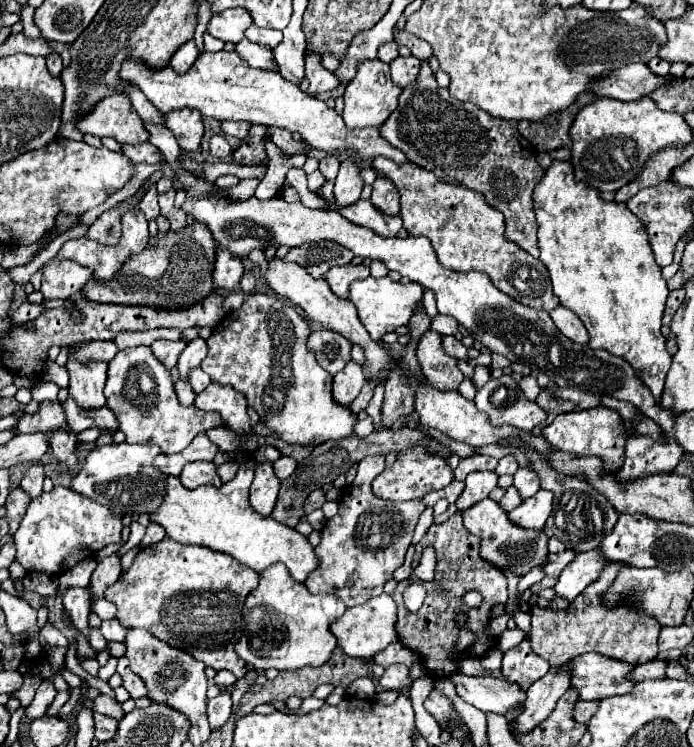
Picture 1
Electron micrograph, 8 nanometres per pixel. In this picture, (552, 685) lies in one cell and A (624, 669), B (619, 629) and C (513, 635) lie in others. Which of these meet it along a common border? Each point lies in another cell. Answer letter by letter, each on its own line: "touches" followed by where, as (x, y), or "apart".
A: touches (570, 675)
B: touches (558, 665)
C: apart

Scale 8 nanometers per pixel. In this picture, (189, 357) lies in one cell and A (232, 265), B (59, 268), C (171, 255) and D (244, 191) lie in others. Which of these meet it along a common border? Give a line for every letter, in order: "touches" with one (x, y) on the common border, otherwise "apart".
A: apart
B: apart
C: apart
D: apart

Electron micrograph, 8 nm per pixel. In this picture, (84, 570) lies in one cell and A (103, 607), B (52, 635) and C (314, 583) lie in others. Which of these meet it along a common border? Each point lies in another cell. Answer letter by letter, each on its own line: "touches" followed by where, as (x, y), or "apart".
A: apart
B: apart
C: apart

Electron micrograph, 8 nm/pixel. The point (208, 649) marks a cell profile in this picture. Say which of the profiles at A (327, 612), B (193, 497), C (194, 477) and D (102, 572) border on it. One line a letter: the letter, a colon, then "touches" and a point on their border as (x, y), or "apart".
A: touches (242, 623)
B: touches (215, 551)
C: apart
D: touches (112, 584)

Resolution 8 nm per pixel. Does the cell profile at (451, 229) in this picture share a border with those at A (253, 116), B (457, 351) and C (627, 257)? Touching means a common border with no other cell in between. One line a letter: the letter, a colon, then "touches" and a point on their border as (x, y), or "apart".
A: touches (391, 160)
B: apart
C: touches (550, 280)

